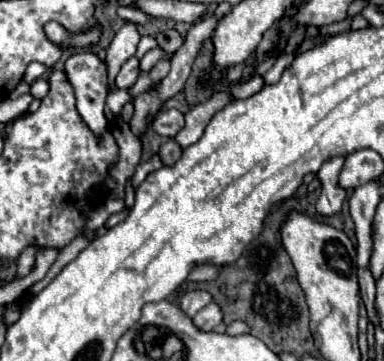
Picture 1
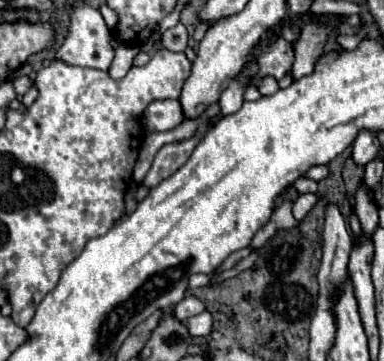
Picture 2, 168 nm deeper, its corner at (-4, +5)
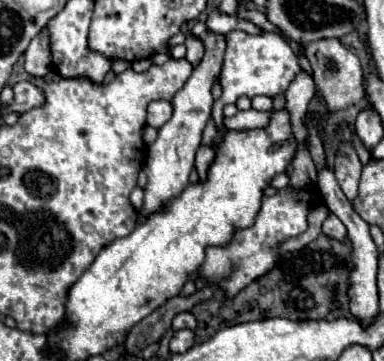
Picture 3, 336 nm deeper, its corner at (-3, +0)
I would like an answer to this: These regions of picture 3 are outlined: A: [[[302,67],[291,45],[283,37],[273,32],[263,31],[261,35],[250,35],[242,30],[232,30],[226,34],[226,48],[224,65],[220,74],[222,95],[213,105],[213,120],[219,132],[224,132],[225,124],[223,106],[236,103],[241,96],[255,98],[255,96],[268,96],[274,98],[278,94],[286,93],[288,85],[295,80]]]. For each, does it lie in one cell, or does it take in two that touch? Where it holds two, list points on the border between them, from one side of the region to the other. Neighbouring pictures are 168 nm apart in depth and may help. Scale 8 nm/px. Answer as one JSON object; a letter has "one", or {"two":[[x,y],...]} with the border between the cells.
{"A":"one"}

